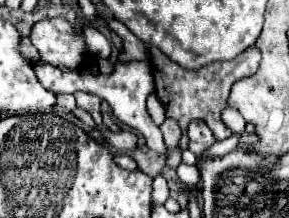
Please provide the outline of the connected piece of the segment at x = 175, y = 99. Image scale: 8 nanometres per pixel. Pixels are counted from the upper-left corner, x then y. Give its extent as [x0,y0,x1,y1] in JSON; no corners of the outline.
[147,46,261,150]

